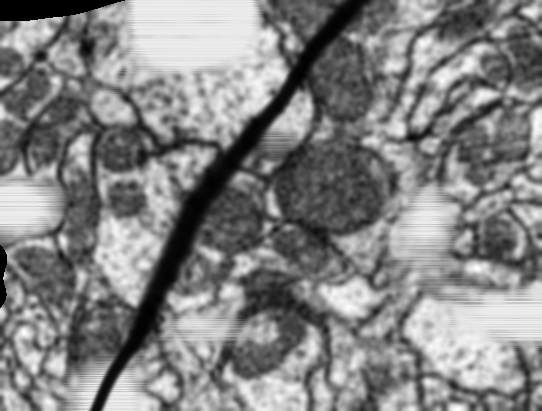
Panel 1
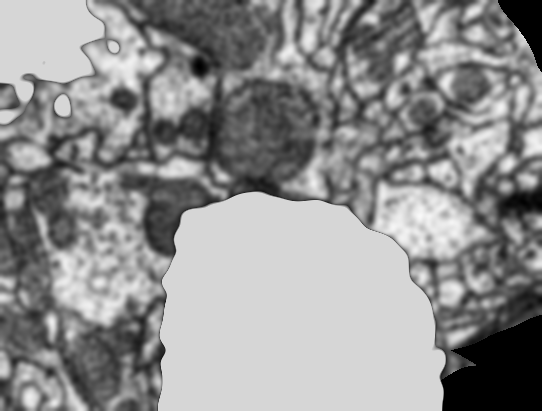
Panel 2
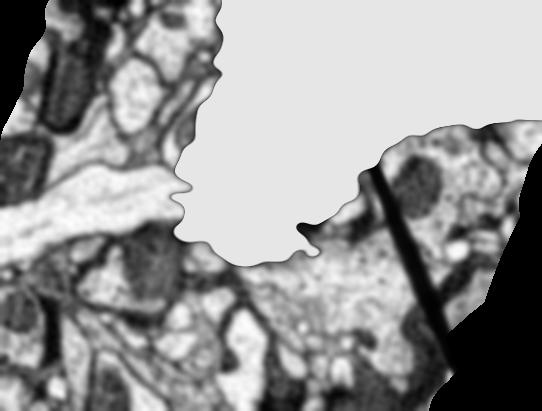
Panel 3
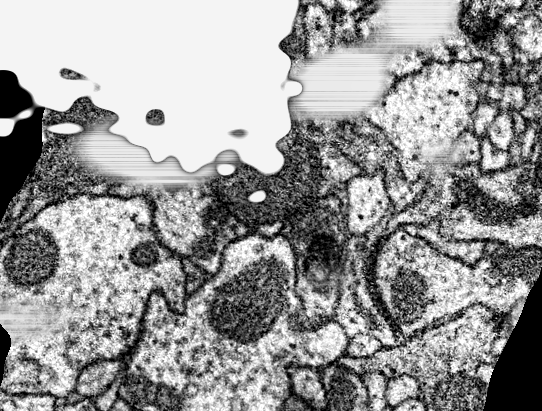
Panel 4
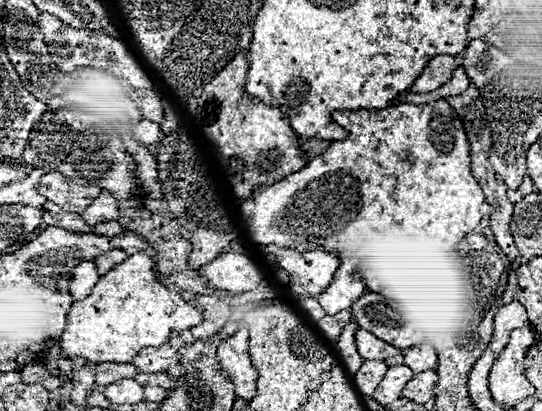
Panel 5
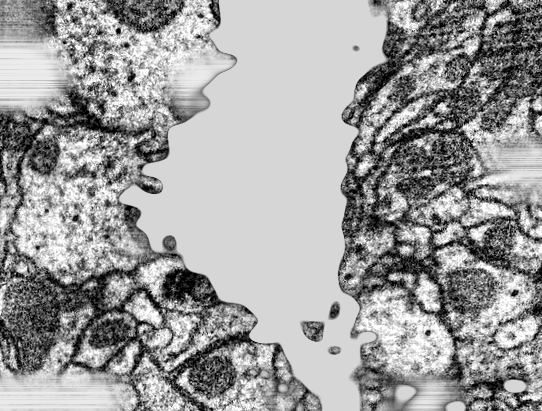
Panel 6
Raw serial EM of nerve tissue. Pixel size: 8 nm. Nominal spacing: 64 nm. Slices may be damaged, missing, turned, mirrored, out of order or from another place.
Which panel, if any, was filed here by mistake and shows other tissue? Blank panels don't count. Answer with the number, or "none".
3

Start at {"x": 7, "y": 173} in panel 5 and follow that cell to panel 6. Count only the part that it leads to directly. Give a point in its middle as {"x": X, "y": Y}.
{"x": 509, "y": 196}

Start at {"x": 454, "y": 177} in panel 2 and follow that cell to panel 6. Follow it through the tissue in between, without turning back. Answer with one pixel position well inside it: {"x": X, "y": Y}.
{"x": 428, "y": 294}

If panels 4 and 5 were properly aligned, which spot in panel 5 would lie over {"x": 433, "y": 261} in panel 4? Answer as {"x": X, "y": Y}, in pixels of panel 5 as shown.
{"x": 268, "y": 358}

